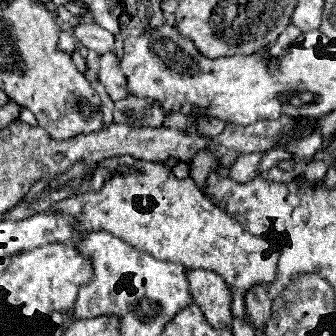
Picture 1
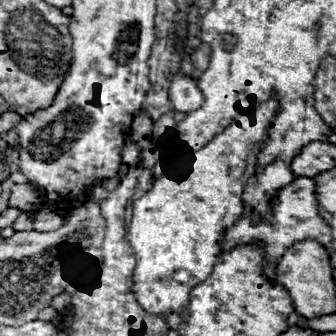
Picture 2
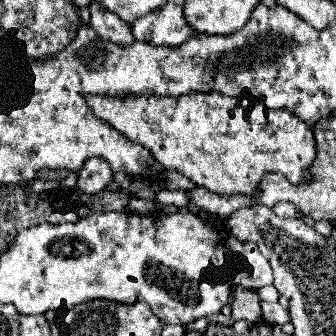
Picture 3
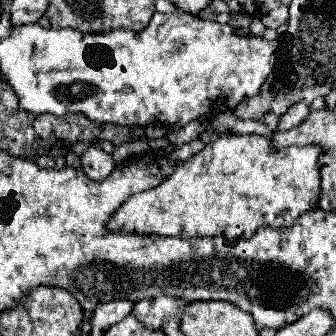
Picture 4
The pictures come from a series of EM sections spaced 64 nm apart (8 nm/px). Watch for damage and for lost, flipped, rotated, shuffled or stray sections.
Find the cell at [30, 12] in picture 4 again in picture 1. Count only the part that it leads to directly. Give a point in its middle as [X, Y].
[307, 16]

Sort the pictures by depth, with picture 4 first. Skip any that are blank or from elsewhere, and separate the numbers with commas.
4, 3, 2, 1

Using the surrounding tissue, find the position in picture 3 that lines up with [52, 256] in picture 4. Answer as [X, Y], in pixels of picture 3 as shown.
[50, 83]

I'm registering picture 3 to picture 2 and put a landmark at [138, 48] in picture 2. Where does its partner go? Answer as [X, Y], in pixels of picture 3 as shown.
[63, 234]

